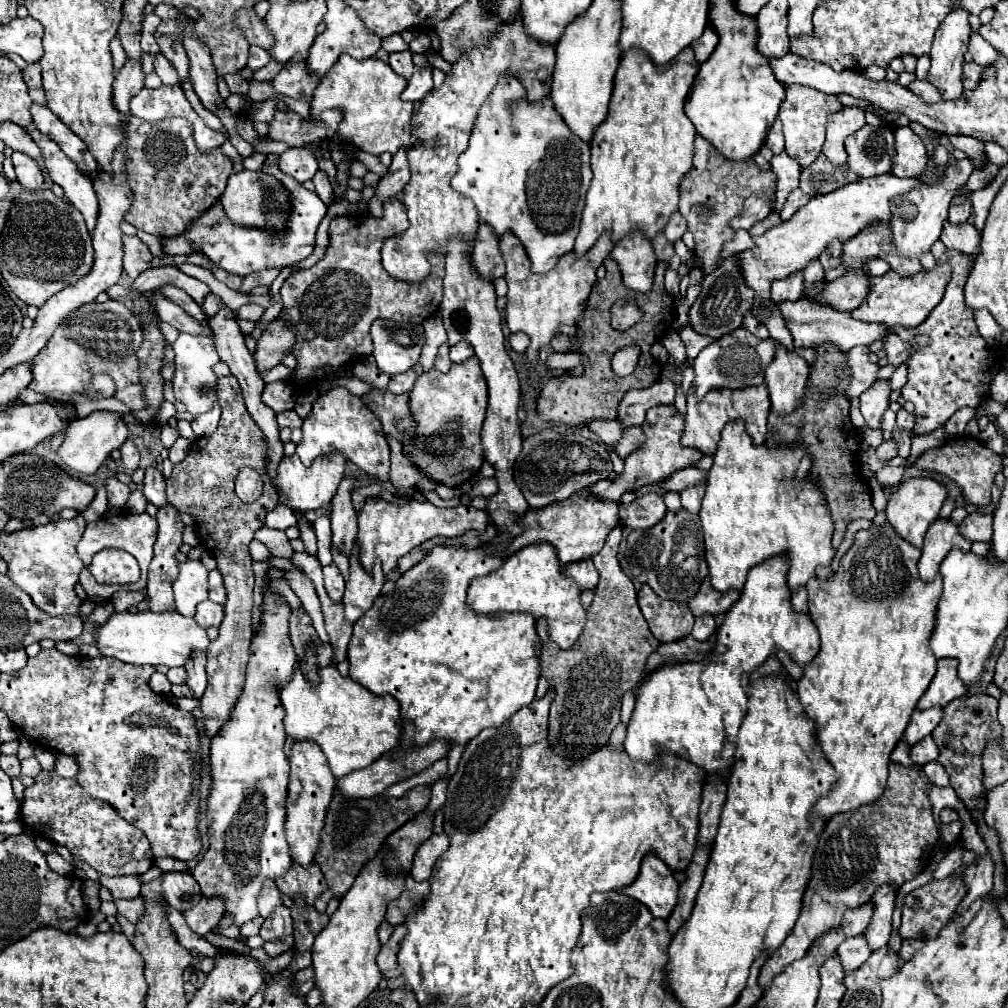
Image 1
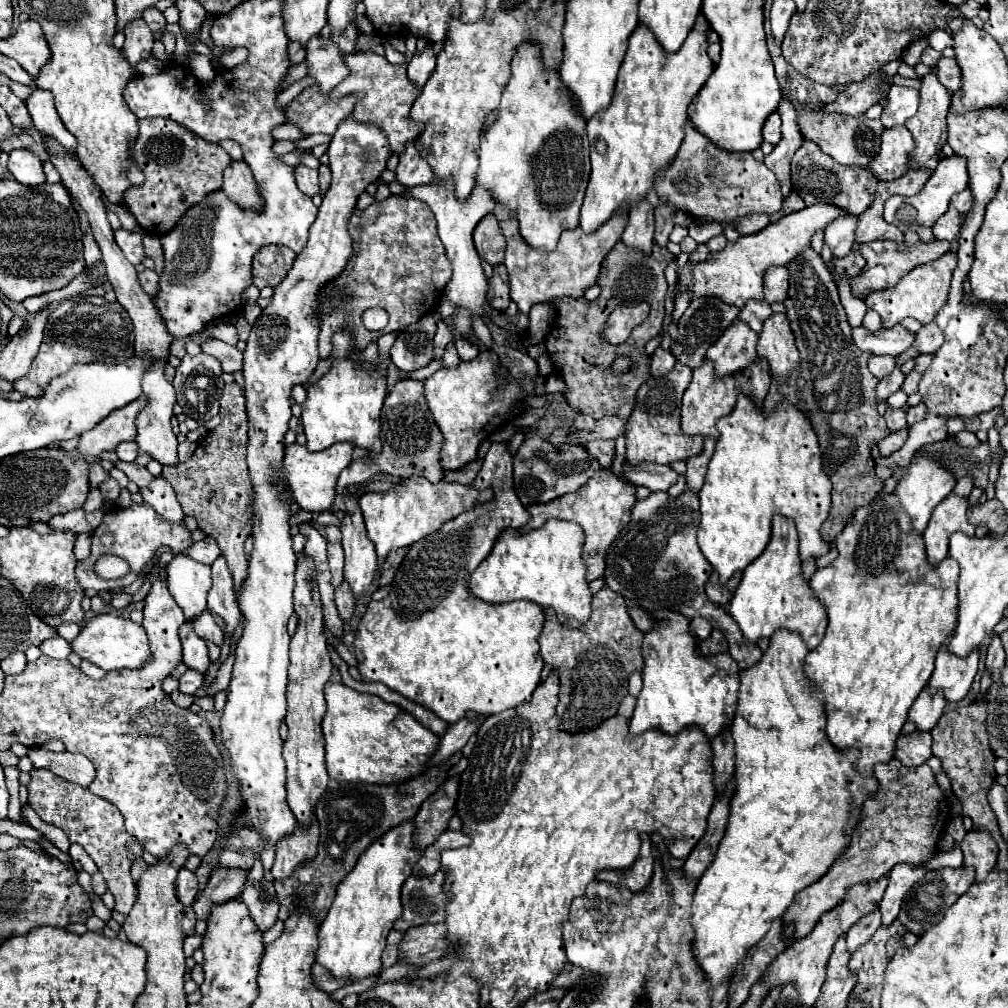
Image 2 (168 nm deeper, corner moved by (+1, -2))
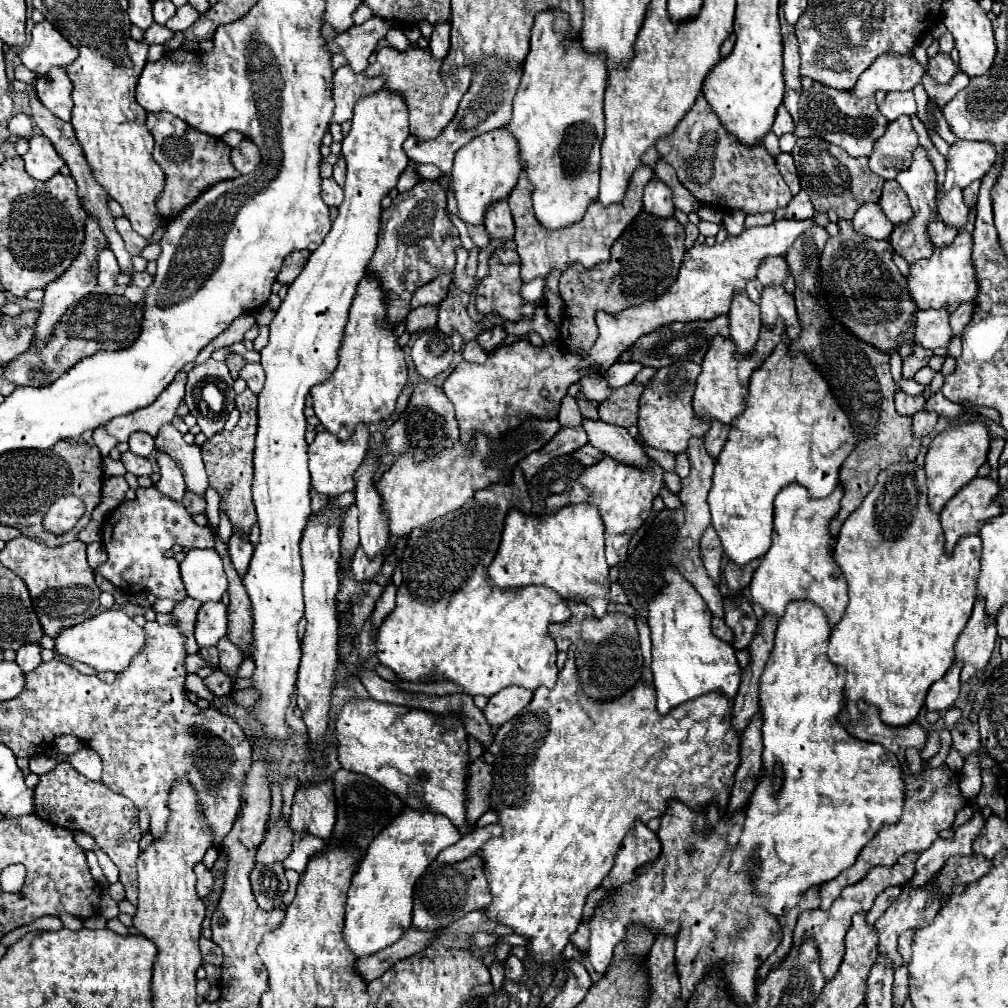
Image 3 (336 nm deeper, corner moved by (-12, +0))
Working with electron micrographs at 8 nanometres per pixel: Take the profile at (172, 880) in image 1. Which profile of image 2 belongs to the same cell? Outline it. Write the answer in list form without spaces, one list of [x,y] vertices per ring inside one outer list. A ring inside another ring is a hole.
[[[181,868],[179,874],[177,874],[177,880],[175,880],[175,888],[177,888],[177,898],[183,906],[191,906],[197,892],[199,892],[199,884],[197,884],[197,878],[193,872]]]

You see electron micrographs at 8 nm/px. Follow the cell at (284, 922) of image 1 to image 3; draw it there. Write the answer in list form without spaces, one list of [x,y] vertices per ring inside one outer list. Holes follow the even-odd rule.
[[[282,862],[276,864],[256,864],[250,872],[250,884],[256,904],[262,910],[274,910],[282,906],[282,896],[288,890],[288,880],[284,876]]]

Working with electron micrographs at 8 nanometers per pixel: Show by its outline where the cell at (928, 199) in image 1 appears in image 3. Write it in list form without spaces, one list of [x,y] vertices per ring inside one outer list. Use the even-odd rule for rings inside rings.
[[[956,140],[946,154],[948,170],[944,188],[950,190],[954,184],[966,188],[970,182],[980,180],[992,168],[994,158],[994,148],[990,144],[984,144],[984,140]]]

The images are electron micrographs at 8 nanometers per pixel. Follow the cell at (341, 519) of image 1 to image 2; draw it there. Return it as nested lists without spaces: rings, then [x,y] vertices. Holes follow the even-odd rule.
[[[403,380],[397,382],[395,388],[387,394],[381,410],[381,442],[383,450],[379,454],[369,454],[367,460],[355,460],[341,472],[337,482],[337,496],[343,496],[349,486],[367,482],[375,472],[387,472],[397,478],[423,476],[433,484],[443,478],[443,470],[439,466],[439,450],[443,436],[425,404],[423,382]]]

